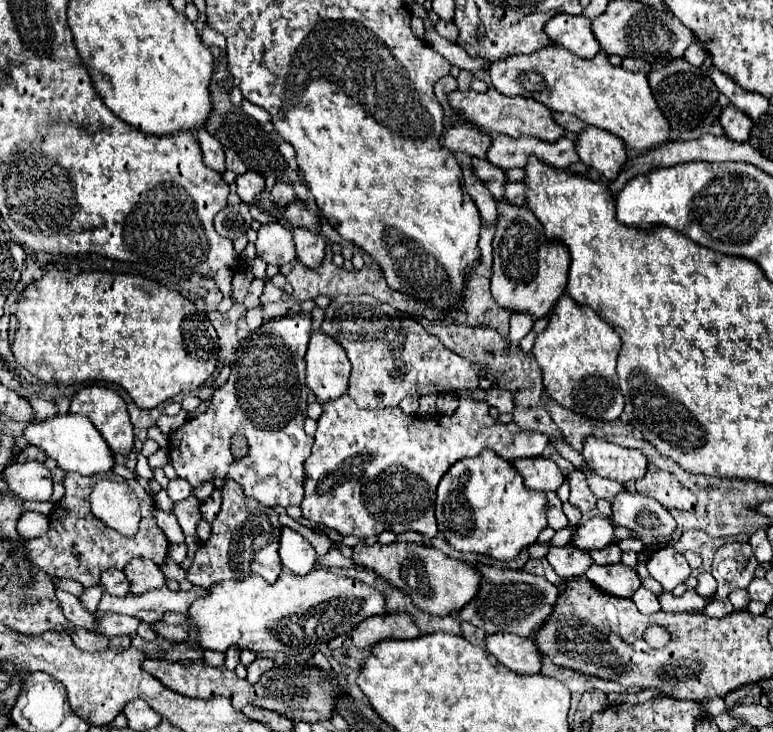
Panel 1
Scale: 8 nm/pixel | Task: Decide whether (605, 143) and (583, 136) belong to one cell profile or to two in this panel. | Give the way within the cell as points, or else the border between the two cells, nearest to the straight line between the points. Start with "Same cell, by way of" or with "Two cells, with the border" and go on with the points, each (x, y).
Same cell, by way of (586, 137)

